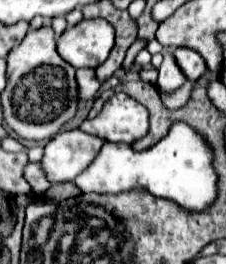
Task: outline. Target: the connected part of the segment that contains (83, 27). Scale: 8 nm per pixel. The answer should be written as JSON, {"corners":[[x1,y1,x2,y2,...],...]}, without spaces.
{"corners":[[104,19,80,21,58,37,58,53,74,69,96,69,114,47,114,27]]}

